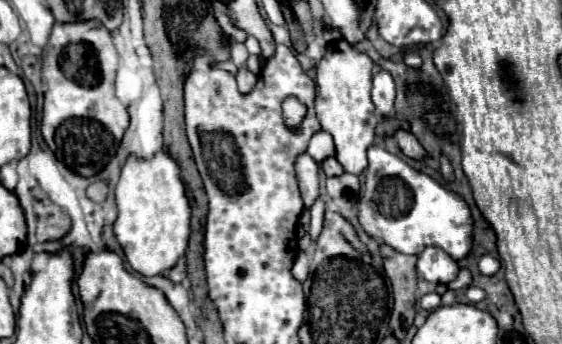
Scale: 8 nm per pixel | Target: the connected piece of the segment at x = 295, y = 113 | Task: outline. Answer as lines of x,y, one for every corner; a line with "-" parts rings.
288,97
282,103
282,115
284,115
284,123
288,129
298,129
306,117
306,105
300,103
296,97

